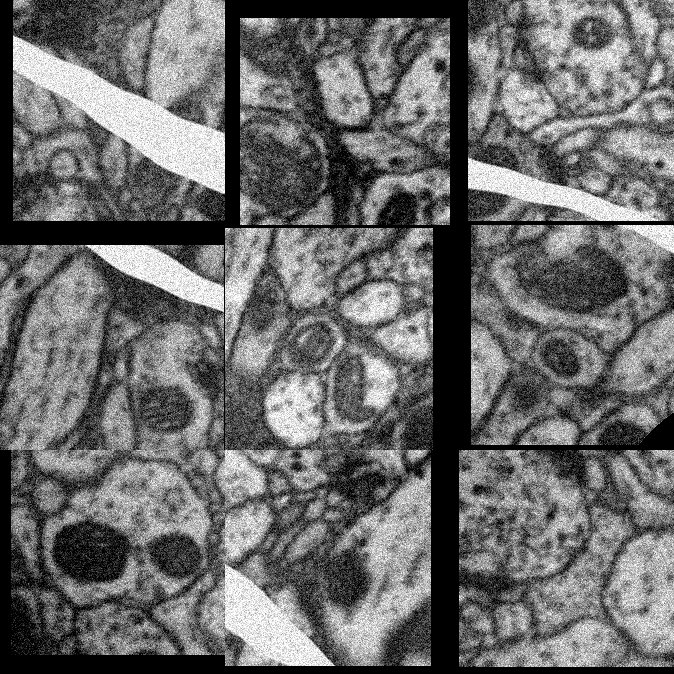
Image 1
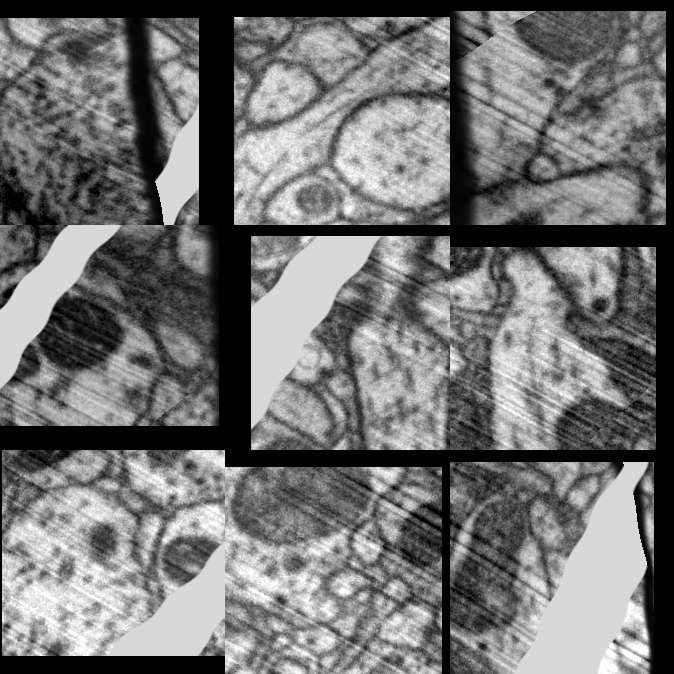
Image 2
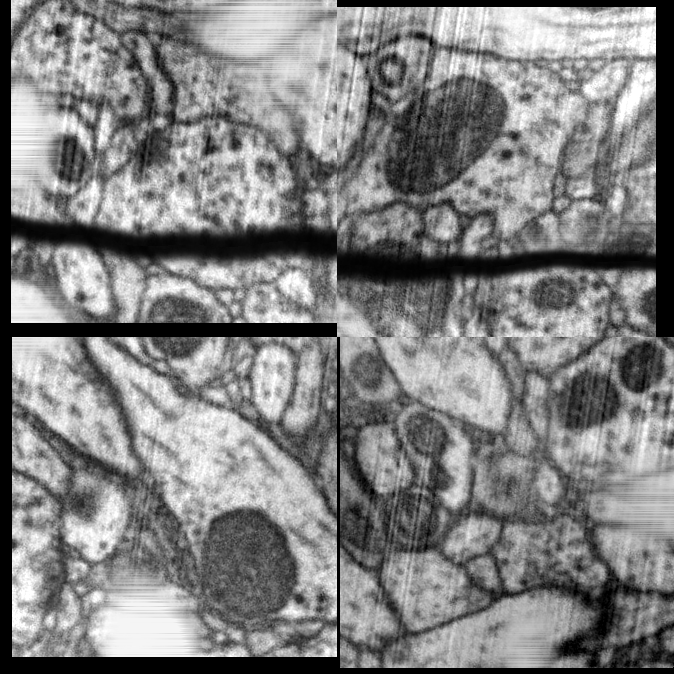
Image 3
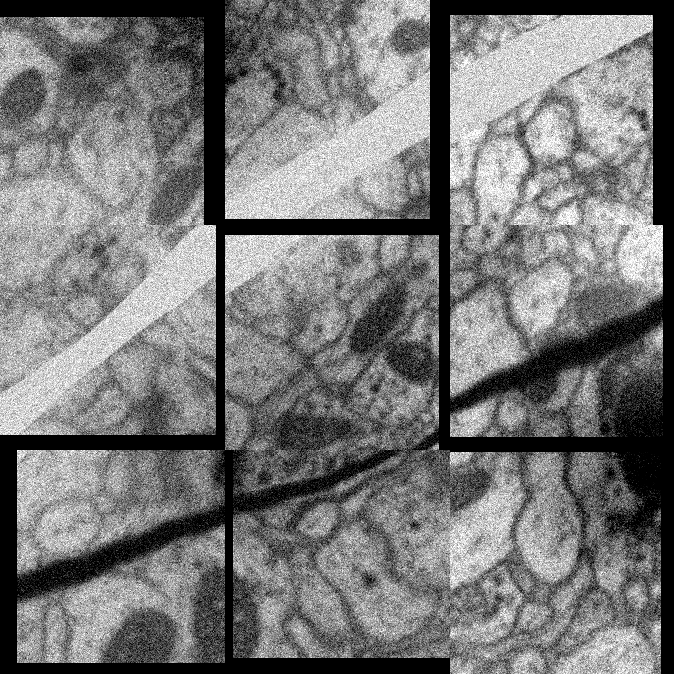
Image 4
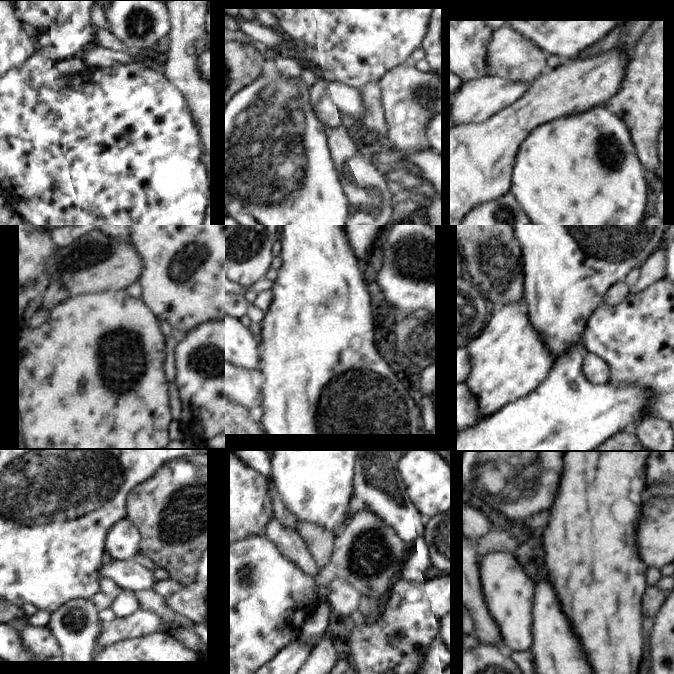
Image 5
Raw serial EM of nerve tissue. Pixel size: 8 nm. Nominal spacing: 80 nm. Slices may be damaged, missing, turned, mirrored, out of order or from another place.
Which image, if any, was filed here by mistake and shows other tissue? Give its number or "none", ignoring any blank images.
4

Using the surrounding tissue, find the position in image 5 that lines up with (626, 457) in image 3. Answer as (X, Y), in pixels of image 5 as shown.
(270, 636)

